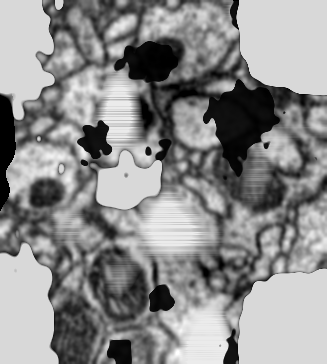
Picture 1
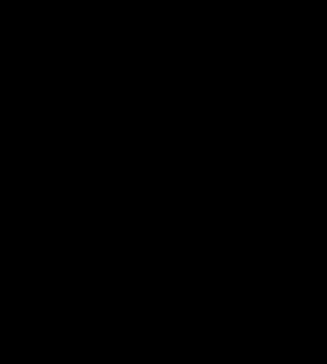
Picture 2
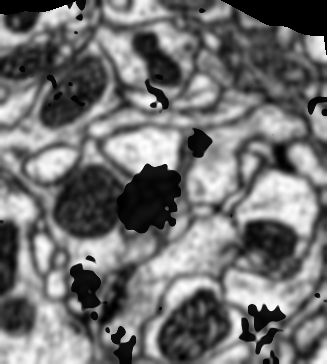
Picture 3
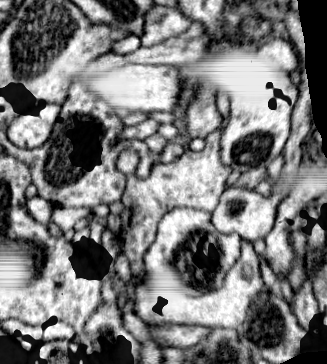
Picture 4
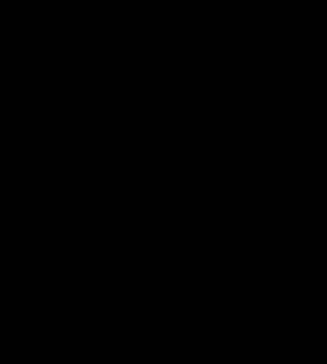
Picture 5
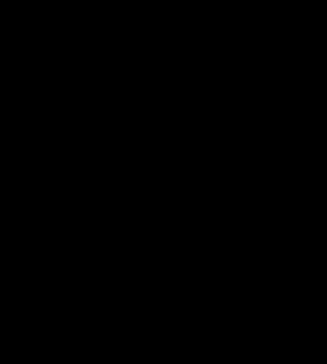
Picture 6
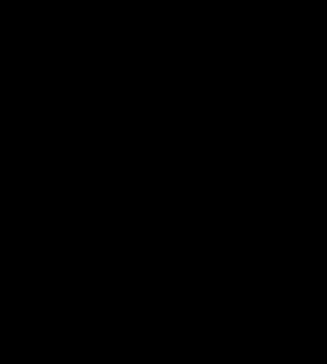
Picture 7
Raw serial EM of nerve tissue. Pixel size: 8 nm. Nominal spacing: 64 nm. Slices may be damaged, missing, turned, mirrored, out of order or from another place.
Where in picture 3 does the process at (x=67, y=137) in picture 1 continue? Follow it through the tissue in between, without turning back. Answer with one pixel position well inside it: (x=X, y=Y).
(x=269, y=152)

